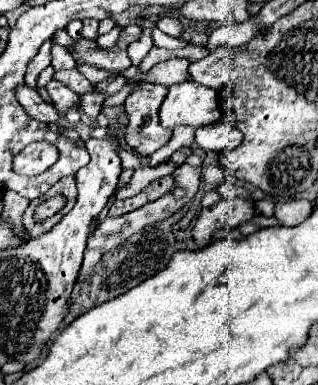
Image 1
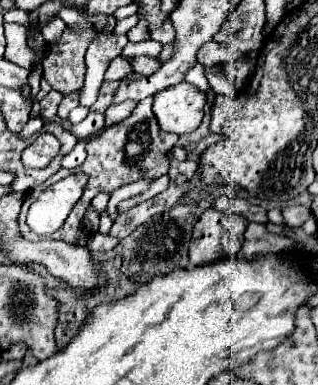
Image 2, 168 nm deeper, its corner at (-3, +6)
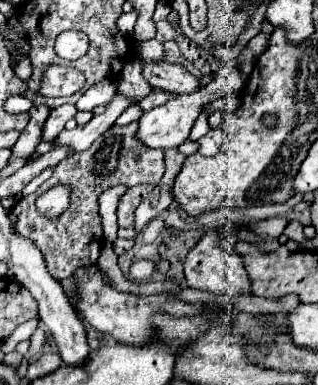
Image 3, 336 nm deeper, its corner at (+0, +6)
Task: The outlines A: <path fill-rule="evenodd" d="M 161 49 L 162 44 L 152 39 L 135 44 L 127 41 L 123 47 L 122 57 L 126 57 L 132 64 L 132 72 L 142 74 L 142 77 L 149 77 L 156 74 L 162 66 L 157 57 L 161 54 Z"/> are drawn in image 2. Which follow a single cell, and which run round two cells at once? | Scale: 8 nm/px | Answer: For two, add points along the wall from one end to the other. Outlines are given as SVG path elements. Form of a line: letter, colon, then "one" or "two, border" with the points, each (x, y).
A: two, border (156, 57), (143, 54), (133, 56), (129, 60)

